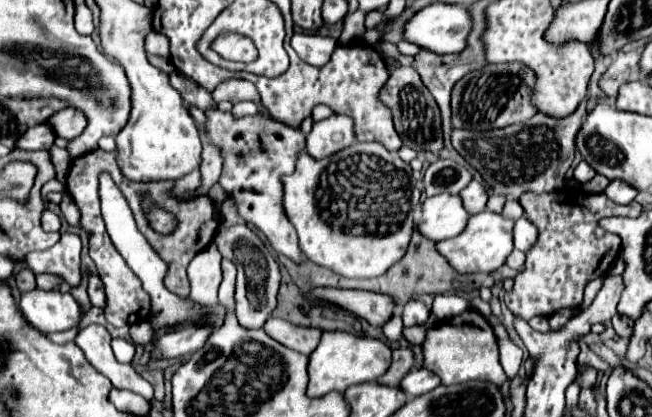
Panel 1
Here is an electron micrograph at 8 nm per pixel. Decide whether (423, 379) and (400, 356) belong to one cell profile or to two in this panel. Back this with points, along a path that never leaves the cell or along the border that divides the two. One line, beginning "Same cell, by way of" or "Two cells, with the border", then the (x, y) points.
Two cells, with the border (400, 388), (401, 381), (405, 378), (405, 375), (408, 375), (412, 371), (412, 368), (414, 368)

